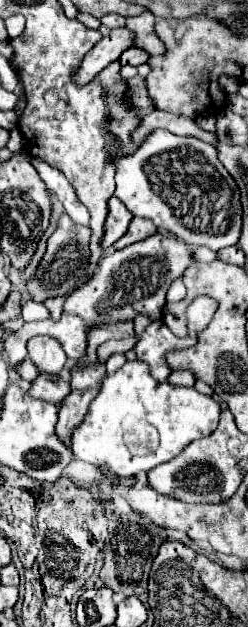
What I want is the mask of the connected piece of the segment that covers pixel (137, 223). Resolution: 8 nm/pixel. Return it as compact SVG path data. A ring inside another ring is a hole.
M133 217L131 223L129 223L129 229L127 233L113 245L115 249L123 249L127 245L133 245L137 241L143 241L147 237L151 237L153 233L157 233L157 227L149 221L149 219L139 219L139 217Z

